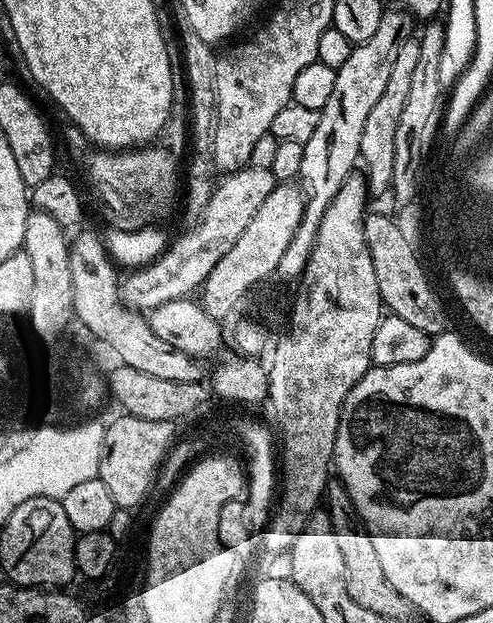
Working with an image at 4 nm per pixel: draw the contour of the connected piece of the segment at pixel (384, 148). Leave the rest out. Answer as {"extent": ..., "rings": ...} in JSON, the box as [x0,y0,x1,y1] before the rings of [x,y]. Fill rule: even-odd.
{"extent":[360,35,420,194],"rings":[[[409,35],[398,47],[398,55],[394,58],[394,67],[390,71],[390,80],[386,83],[378,103],[366,115],[366,123],[362,126],[362,143],[360,144],[360,160],[362,174],[367,181],[369,194],[389,192],[394,175],[394,135],[398,135],[398,119],[402,119],[402,107],[406,107],[406,95],[410,95],[410,82],[414,76],[414,67],[418,63],[420,43],[415,36]]]}

